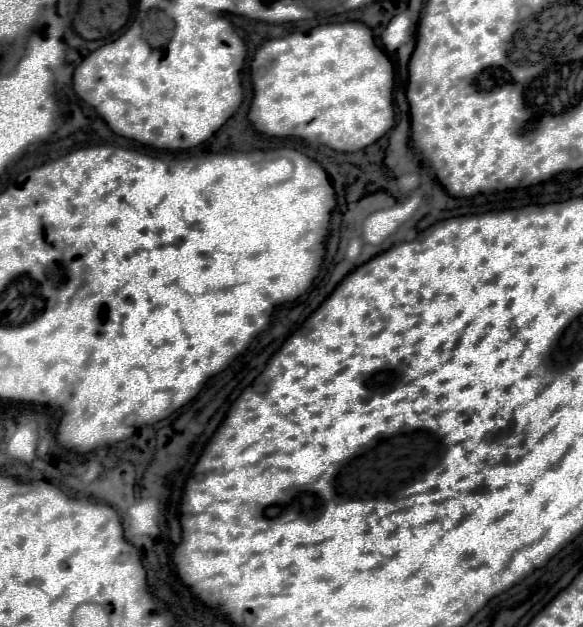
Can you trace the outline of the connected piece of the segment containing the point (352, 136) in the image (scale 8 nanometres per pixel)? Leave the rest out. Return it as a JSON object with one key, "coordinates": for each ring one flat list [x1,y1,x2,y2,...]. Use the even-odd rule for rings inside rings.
{"coordinates":[[361,22,325,24,307,34,295,32,267,40,251,60,251,84,253,96,247,118,255,132,269,138,295,136,337,152,359,152,393,126,393,64,375,44,371,28]]}

